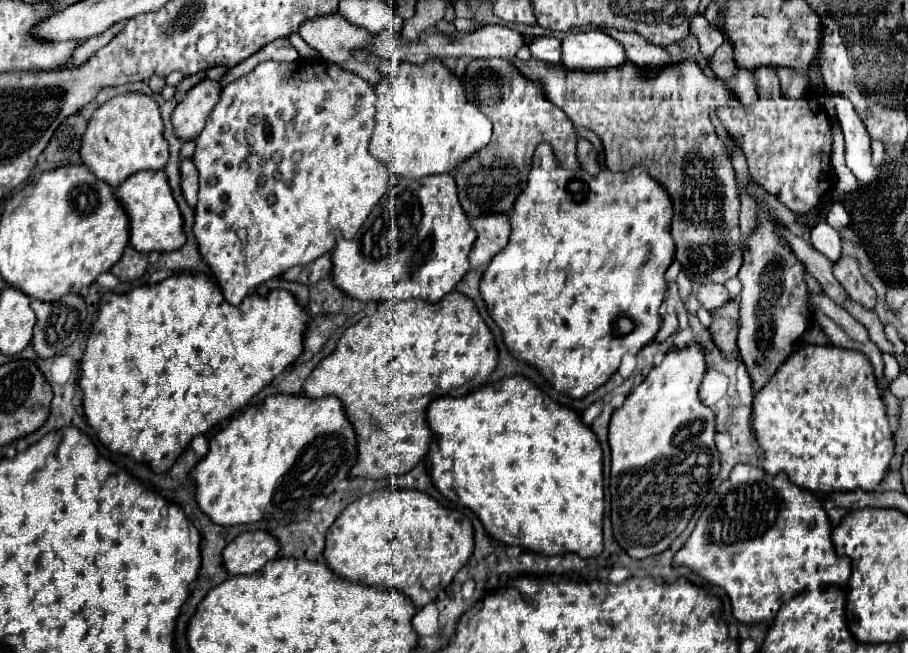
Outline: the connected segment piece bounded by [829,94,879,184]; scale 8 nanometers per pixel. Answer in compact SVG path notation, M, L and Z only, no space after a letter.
M829 94L829 98L835 104L837 120L845 134L845 158L849 170L863 184L875 182L879 178L879 170L871 164L871 138L865 124L843 94Z

